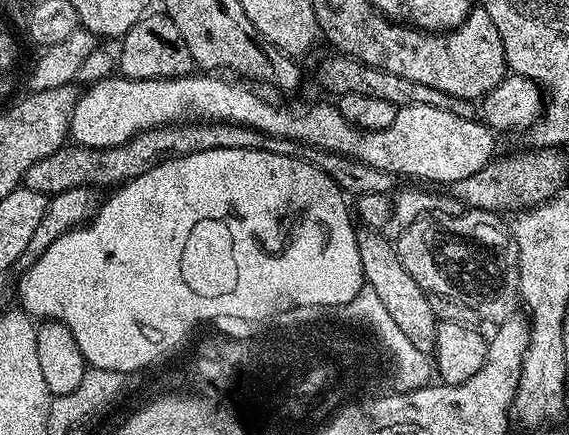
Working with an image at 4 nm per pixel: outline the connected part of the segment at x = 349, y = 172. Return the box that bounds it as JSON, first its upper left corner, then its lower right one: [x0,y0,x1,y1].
[24,121,400,199]

